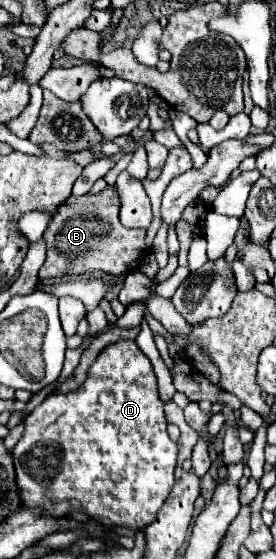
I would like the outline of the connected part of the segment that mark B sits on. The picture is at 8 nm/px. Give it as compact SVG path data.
M111 186L99 194L67 198L59 206L43 238L47 240L47 260L39 270L39 278L83 274L87 270L103 270L111 276L121 276L141 264L141 254L145 250L145 230L129 230L121 226L119 198L117 190Z

